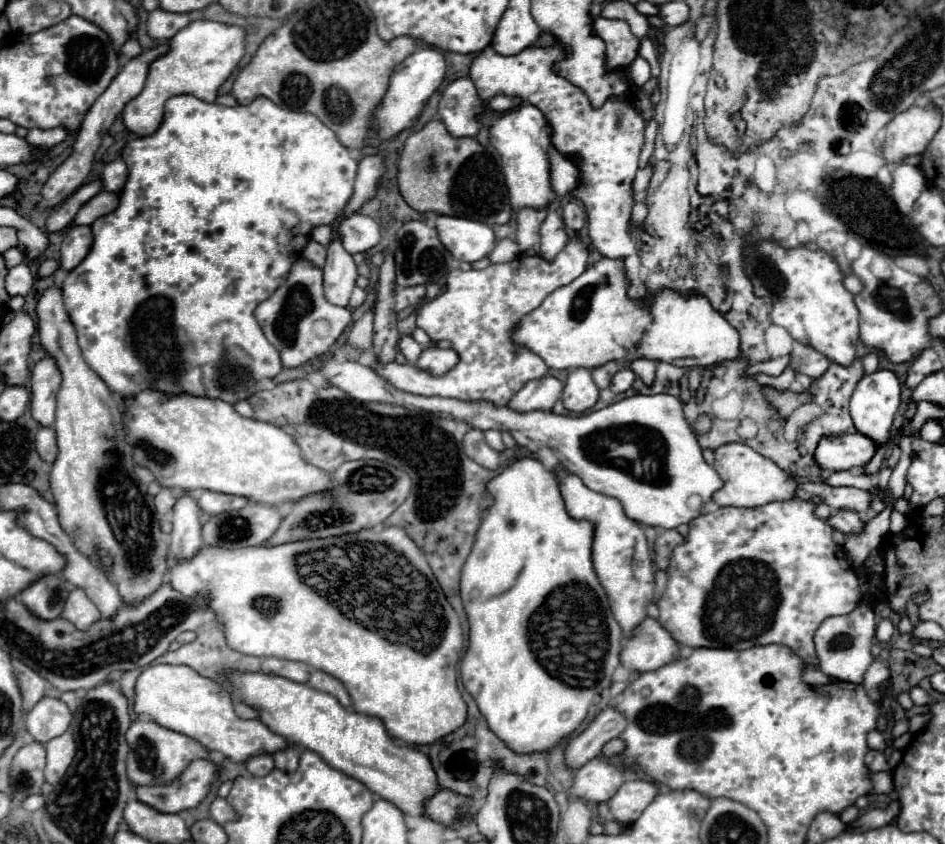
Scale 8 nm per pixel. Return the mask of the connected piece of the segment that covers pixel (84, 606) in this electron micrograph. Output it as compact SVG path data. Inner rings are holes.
M75 588L75 590L71 590L71 594L69 594L67 602L65 602L61 618L73 622L79 630L85 630L85 626L91 626L93 622L97 622L97 618L101 618L101 612L87 598L85 590Z

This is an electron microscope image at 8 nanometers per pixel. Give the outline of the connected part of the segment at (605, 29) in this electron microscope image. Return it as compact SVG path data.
M599 18L593 22L593 30L603 38L607 46L607 66L627 68L639 52L639 40L631 34L627 22Z

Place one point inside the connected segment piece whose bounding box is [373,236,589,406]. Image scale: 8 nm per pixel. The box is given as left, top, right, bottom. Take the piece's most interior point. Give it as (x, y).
(480, 309)

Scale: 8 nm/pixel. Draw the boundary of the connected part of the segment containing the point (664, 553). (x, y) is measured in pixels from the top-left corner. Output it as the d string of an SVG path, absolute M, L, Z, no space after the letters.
M663 530L659 534L659 538L655 540L655 562L657 562L657 568L661 568L661 570L667 568L673 548L679 546L681 542L683 542L683 536L677 530Z

